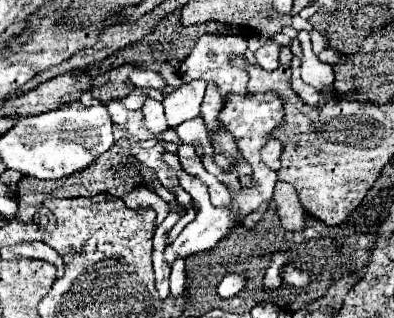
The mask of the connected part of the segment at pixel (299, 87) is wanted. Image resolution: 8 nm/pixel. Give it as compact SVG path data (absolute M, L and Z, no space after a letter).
M294 56L294 58L292 58L290 70L292 70L290 86L294 88L294 92L302 98L302 102L304 102L304 104L308 104L308 106L316 106L320 92L318 92L316 88L312 88L310 84L306 84L306 82L300 78L300 58L298 58L298 56Z

